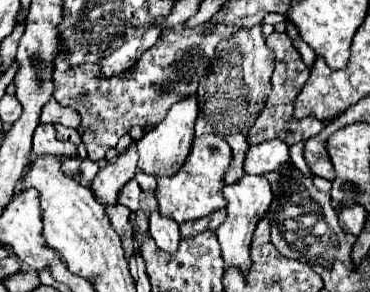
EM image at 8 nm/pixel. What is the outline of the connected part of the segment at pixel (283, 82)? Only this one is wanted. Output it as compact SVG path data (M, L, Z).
M273 32L269 38L267 38L267 46L273 50L275 54L275 60L273 60L273 76L271 76L271 94L267 96L265 100L265 106L259 114L259 118L255 120L255 126L253 126L253 138L249 138L249 144L259 144L259 142L265 142L265 140L271 140L273 136L277 134L283 134L283 132L295 132L297 130L297 138L281 138L283 142L287 142L289 146L295 144L295 142L303 142L315 134L311 134L311 130L303 130L307 128L303 120L295 120L293 118L293 100L297 98L299 90L303 88L303 84L307 82L309 78L309 68L303 64L301 60L301 54L297 52L297 48L293 46L291 38L287 38L287 34L283 32Z

